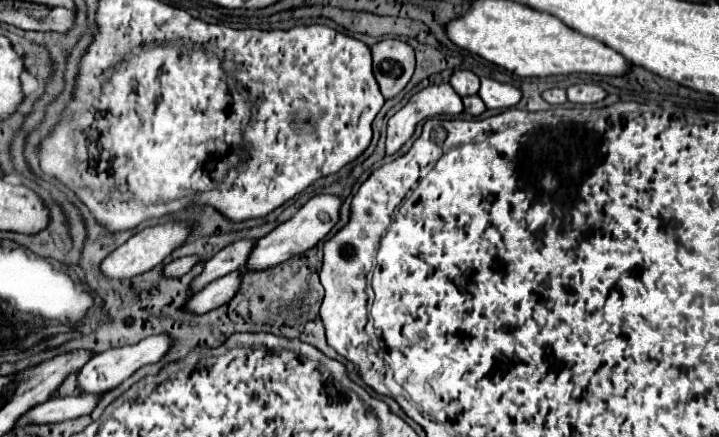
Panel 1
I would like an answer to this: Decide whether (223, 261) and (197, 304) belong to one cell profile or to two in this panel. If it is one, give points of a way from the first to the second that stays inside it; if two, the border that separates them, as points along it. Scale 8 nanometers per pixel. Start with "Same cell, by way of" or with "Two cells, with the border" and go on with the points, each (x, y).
Two cells, with the border (191, 295), (201, 292), (208, 284), (226, 274), (230, 274), (230, 272), (240, 271)

